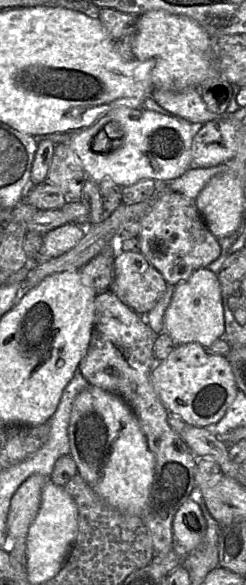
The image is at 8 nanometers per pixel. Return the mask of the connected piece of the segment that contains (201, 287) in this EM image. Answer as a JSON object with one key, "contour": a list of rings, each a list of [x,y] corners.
{"contour":[[[202,268],[175,286],[165,314],[164,331],[176,344],[196,343],[209,347],[225,333],[224,299],[217,273]]]}

